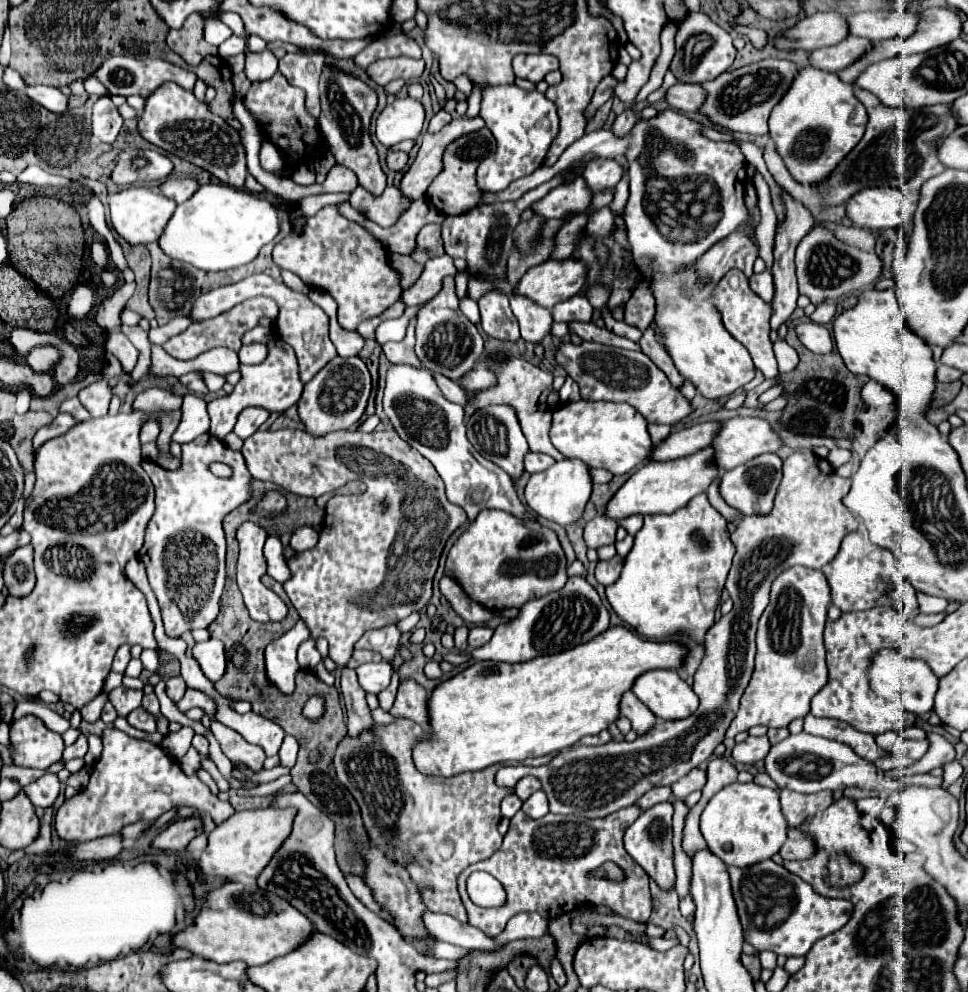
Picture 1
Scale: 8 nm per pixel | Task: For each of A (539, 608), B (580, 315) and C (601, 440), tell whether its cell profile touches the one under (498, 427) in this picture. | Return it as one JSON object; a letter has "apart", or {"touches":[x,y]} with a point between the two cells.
{"A":"apart","B":"apart","C":"apart"}

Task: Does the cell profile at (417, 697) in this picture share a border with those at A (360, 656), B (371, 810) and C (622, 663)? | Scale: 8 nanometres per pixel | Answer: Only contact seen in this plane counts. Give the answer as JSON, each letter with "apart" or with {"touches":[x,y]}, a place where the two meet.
{"A":"apart","B":{"touches":[411,720]},"C":{"touches":[427,711]}}

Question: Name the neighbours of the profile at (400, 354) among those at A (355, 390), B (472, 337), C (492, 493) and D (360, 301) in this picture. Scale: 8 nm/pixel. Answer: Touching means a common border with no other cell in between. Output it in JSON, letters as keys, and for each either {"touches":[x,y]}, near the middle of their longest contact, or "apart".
{"A":"apart","B":{"touches":[414,345]},"C":{"touches":[407,364]},"D":"apart"}

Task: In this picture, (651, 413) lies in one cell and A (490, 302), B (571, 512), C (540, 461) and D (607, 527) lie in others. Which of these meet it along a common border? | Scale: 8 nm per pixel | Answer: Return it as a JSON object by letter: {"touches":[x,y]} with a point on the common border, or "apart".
{"A":"apart","B":"apart","C":"apart","D":"apart"}

